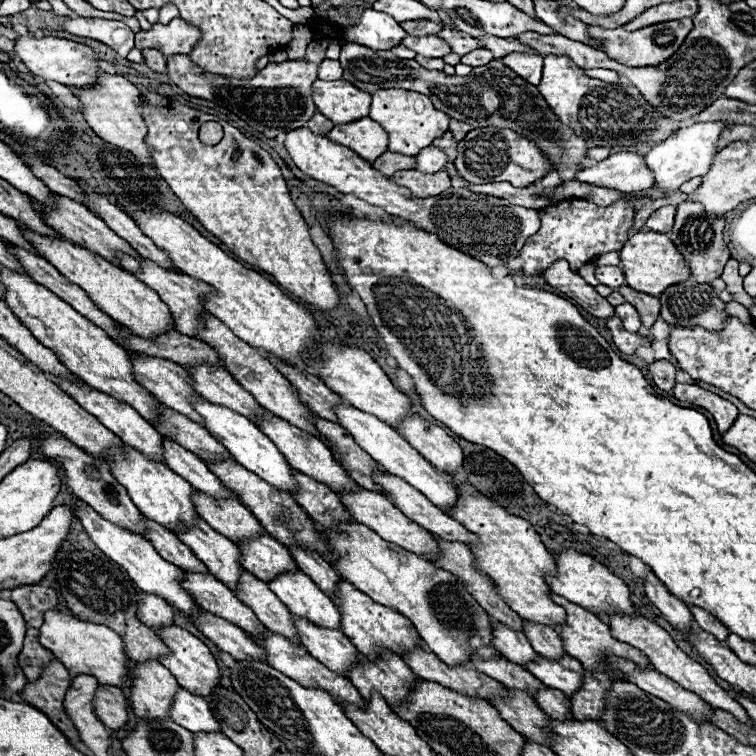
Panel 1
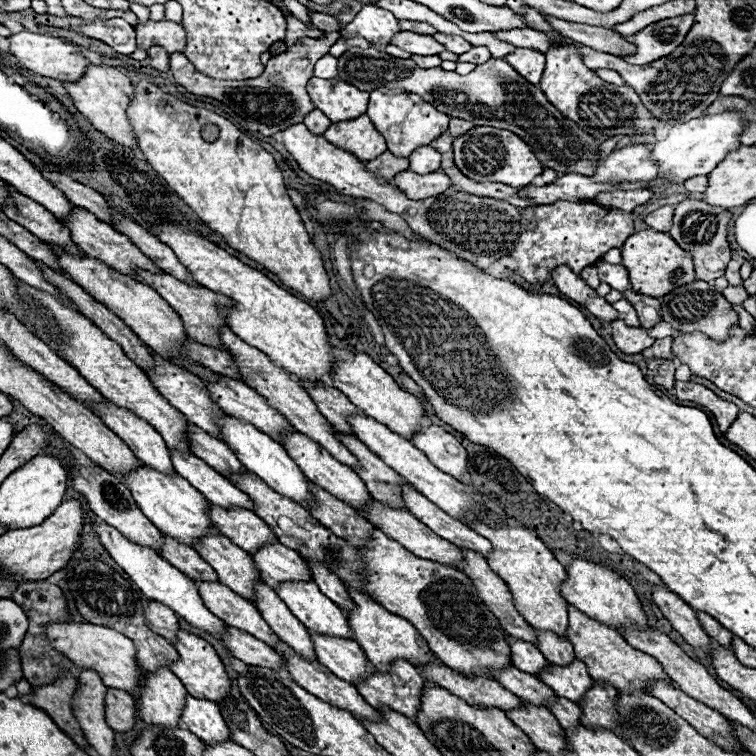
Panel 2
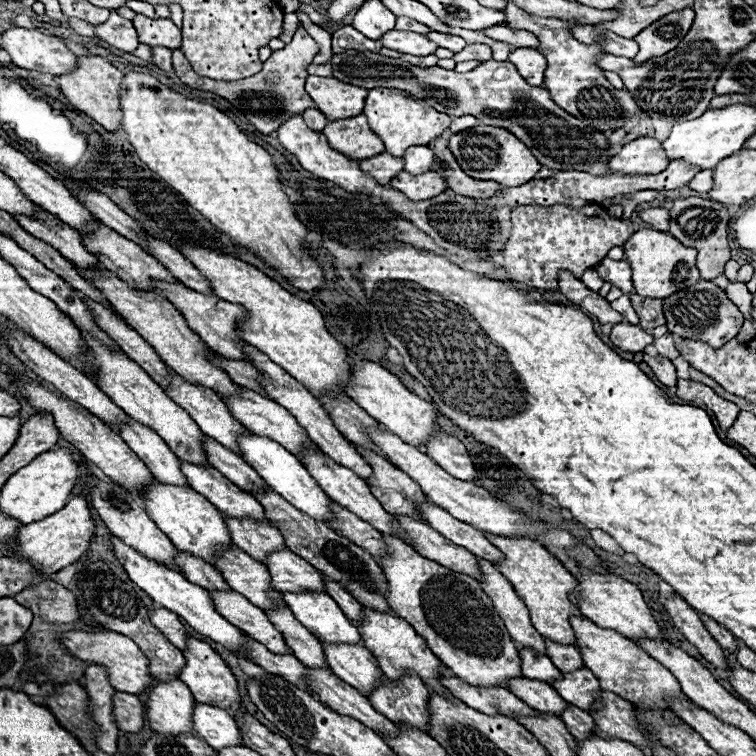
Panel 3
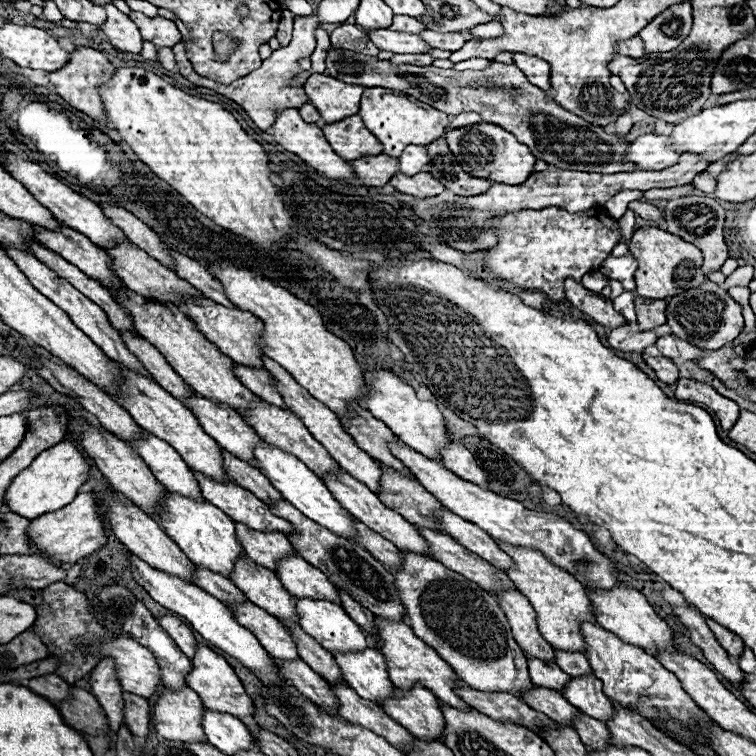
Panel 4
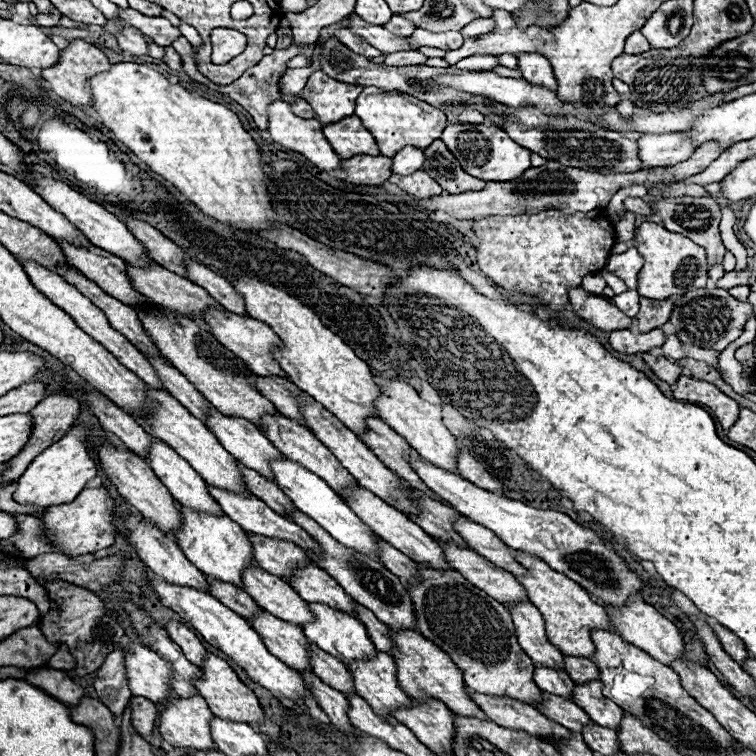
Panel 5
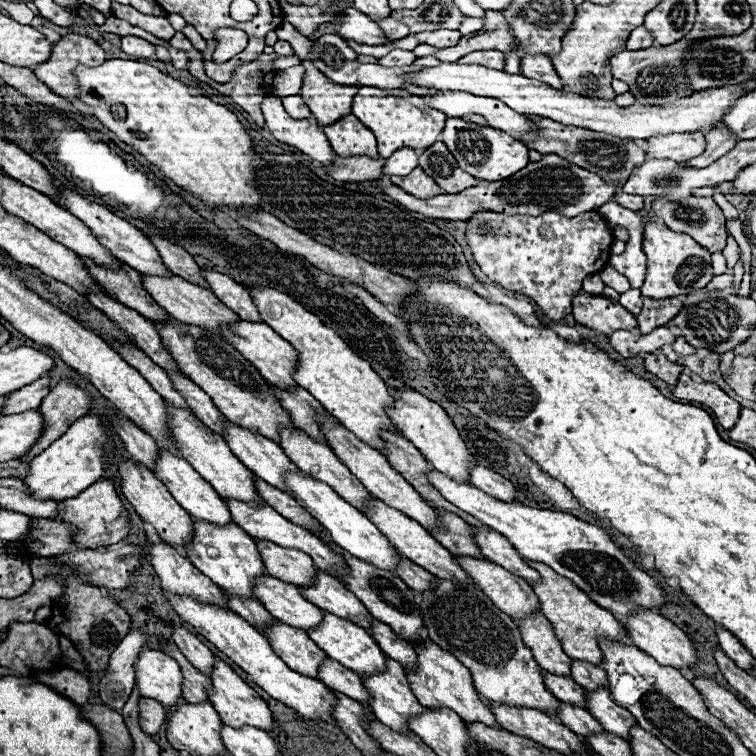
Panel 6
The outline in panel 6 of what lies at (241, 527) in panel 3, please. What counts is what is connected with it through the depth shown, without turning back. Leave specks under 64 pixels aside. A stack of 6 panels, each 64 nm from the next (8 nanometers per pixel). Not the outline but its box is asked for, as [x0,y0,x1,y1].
[256,540,316,588]

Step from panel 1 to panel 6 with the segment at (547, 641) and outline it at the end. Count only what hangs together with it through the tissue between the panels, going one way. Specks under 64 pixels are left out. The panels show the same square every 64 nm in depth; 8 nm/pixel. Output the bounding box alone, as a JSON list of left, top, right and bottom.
[572,660,608,690]

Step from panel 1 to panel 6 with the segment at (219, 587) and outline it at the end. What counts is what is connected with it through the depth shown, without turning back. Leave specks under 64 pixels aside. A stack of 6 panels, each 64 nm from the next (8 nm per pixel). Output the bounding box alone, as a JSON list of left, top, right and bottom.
[268,624,328,678]

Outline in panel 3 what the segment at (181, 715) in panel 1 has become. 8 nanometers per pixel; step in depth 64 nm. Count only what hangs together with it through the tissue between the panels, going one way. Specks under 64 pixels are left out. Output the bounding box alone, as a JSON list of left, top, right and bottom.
[194,704,242,750]

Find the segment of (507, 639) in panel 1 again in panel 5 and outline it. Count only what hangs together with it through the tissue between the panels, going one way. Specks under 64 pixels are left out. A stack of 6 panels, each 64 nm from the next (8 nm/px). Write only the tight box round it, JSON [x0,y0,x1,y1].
[534,664,574,700]

